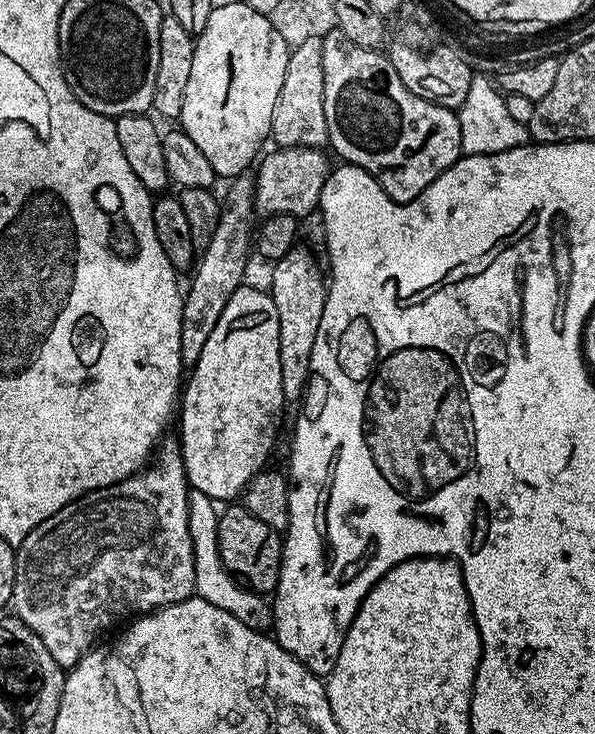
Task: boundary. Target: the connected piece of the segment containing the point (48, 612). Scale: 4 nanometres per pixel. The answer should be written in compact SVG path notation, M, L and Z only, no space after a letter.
M165 439L163 443L155 449L154 463L151 466L145 466L133 476L128 476L124 480L119 480L116 484L111 484L105 488L99 488L93 492L85 492L74 502L62 506L58 514L50 514L46 522L34 526L30 534L16 548L16 573L14 574L14 594L10 605L15 619L21 620L50 650L50 658L58 662L62 669L73 668L83 656L93 647L96 635L103 628L112 628L119 620L127 621L129 618L139 617L141 614L147 614L156 611L157 608L165 608L167 604L189 600L196 590L196 579L194 578L194 546L192 545L192 535L190 534L190 522L188 521L188 502L190 499L190 485L188 475L184 473L184 459L180 453L179 439Z

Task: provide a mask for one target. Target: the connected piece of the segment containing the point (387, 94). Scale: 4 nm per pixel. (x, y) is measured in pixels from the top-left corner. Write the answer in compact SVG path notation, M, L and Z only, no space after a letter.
M339 30L324 32L320 45L330 148L332 144L341 161L366 170L394 202L405 204L418 198L462 155L459 115L410 94L383 51L354 46Z

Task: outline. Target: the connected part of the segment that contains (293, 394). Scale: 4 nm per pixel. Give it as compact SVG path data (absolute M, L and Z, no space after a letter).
M303 246L289 250L272 268L270 295L278 310L278 346L282 362L282 394L292 402L304 392L308 376L313 375L310 354L314 350L314 338L318 338L318 322L322 322L322 310L326 295L326 276L316 265L316 260Z

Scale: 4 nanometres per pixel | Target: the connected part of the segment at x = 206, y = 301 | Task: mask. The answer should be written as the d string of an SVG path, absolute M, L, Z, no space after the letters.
M251 175L237 176L231 181L228 193L222 196L222 207L218 226L214 226L214 238L199 253L194 264L194 271L191 273L192 281L186 284L186 291L183 293L184 305L182 306L182 332L181 332L181 362L184 366L194 366L202 354L202 346L206 346L206 338L214 330L218 318L222 318L222 310L226 302L230 302L230 294L238 290L245 283L244 271L248 268L248 252L250 256L250 245L254 240L254 219L253 203L255 200L256 181Z

